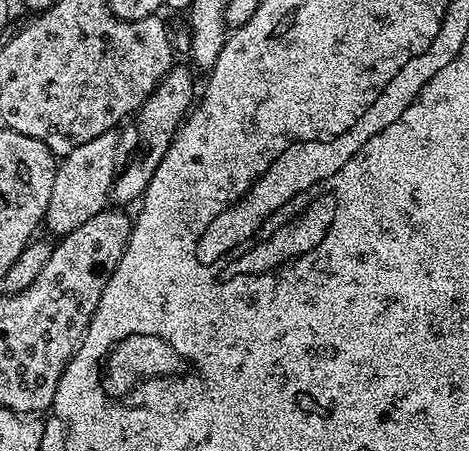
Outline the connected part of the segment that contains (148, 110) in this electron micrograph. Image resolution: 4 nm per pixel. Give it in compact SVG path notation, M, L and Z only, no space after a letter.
M175 64L170 68L163 76L163 80L159 80L159 84L151 92L151 96L147 96L147 100L135 115L137 138L141 143L138 144L137 155L130 160L129 167L126 170L124 167L114 177L111 198L118 207L128 207L128 202L136 203L145 193L155 168L159 168L159 160L163 160L167 148L173 143L173 137L177 134L178 128L195 105L195 90L193 94L194 71L188 65L186 66Z

